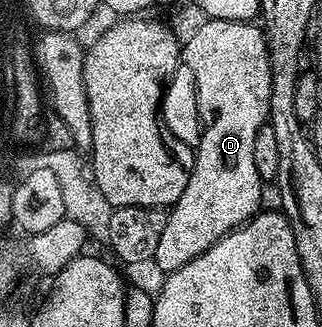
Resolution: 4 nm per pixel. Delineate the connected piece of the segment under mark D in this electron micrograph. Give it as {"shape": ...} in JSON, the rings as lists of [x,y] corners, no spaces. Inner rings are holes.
{"shape":[[[213,18],[203,21],[203,25],[198,24],[191,38],[184,40],[179,51],[180,62],[190,68],[195,73],[198,113],[202,123],[200,143],[194,150],[193,167],[189,173],[188,183],[183,189],[183,194],[176,203],[168,210],[167,224],[163,227],[163,232],[159,235],[159,244],[155,247],[155,255],[151,258],[152,264],[156,264],[164,274],[170,274],[179,267],[185,266],[191,259],[197,258],[205,250],[209,250],[219,239],[228,235],[232,229],[238,229],[245,222],[257,216],[261,205],[261,188],[263,182],[259,171],[255,171],[255,135],[268,122],[269,104],[271,103],[271,63],[269,62],[269,48],[265,42],[265,30],[260,24],[253,21],[223,21]]]}

